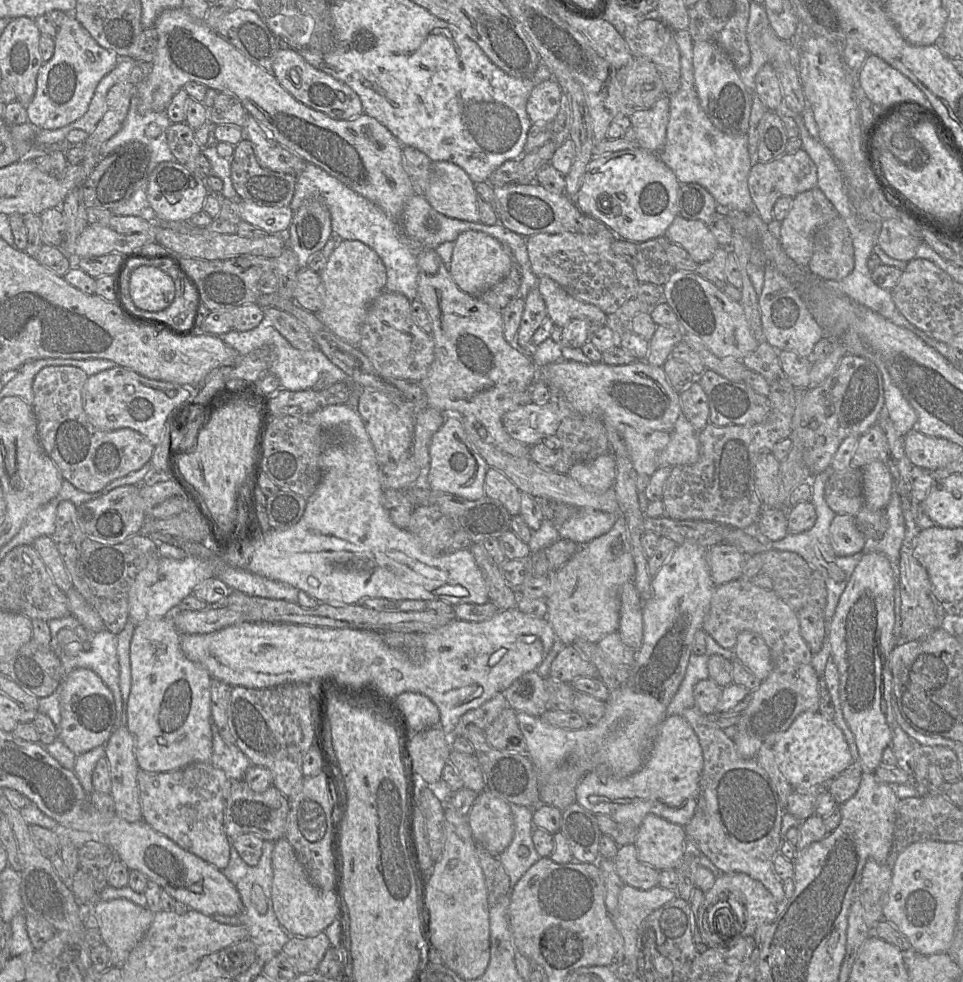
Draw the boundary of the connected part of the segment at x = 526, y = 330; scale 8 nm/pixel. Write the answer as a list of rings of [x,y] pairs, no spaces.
[[[534,287],[525,298],[524,311],[517,333],[517,347],[522,348],[529,343],[535,331],[547,318],[544,299],[539,290]]]

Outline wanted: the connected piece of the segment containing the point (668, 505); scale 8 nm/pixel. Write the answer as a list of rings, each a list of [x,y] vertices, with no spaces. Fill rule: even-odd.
[[[766,341],[759,342],[757,349],[741,361],[748,370],[757,372],[766,379],[769,385],[769,417],[763,423],[754,425],[720,427],[709,423],[701,430],[698,461],[691,465],[673,467],[664,483],[663,494],[660,499],[664,506],[663,517],[674,520],[710,521],[742,530],[748,529],[757,521],[763,504],[755,486],[755,464],[759,456],[771,452],[779,441],[789,438],[795,409],[796,388],[791,384],[781,367],[778,351]]]

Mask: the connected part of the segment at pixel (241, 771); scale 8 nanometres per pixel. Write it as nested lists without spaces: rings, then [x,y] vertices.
[[[212,723],[212,755],[209,761],[222,770],[230,780],[242,780],[246,770],[252,765],[235,744],[226,743]]]

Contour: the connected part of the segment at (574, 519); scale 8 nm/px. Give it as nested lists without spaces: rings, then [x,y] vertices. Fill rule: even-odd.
[[[578,510],[558,527],[559,536],[585,545],[611,530],[617,515],[602,511]]]

